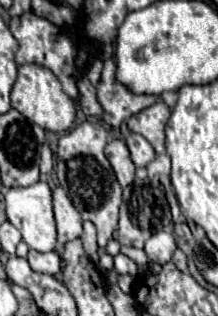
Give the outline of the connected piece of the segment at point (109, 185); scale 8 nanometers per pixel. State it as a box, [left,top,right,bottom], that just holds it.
[56,122,122,248]

